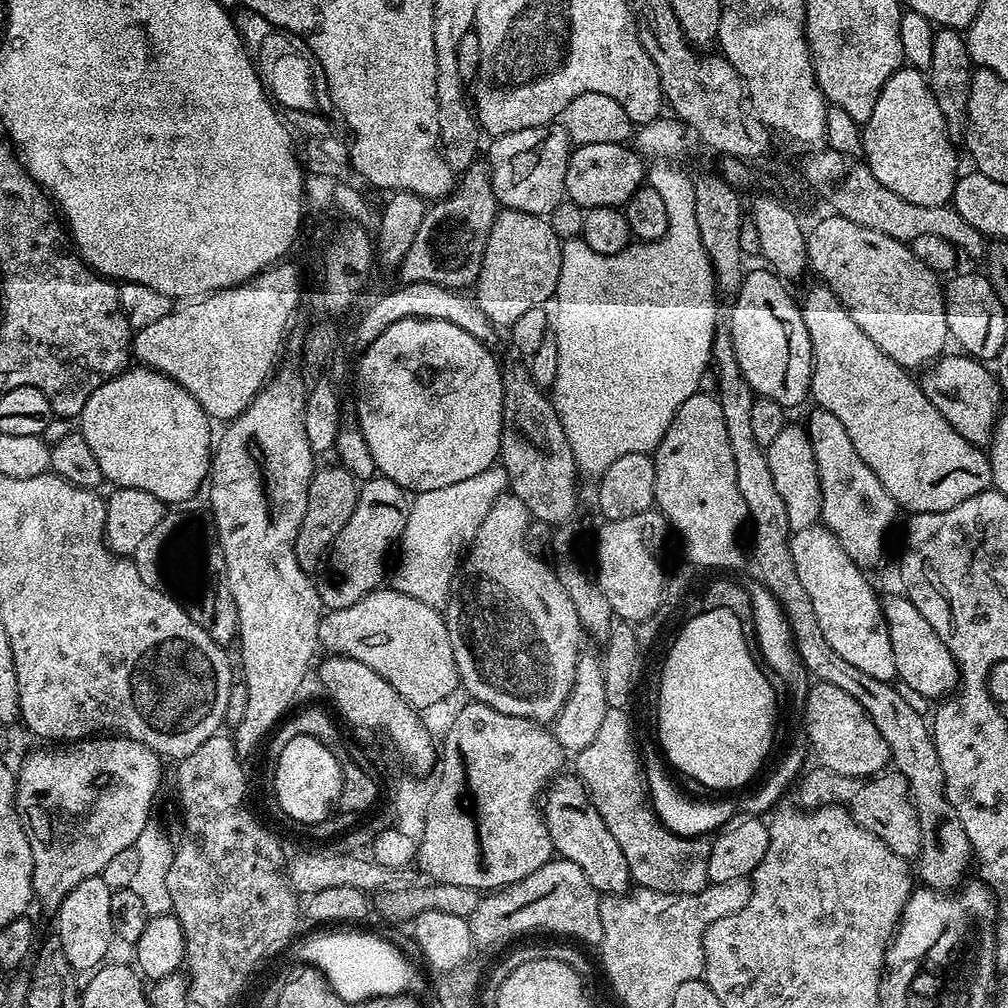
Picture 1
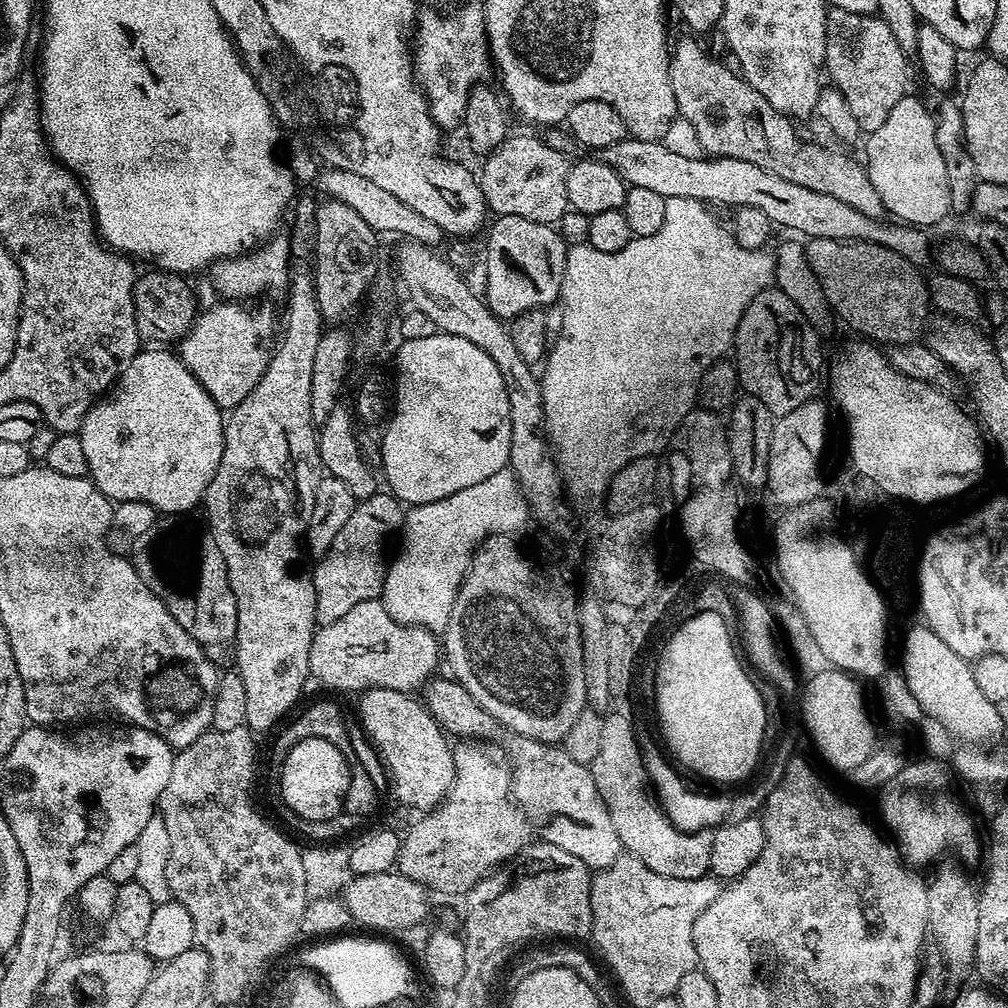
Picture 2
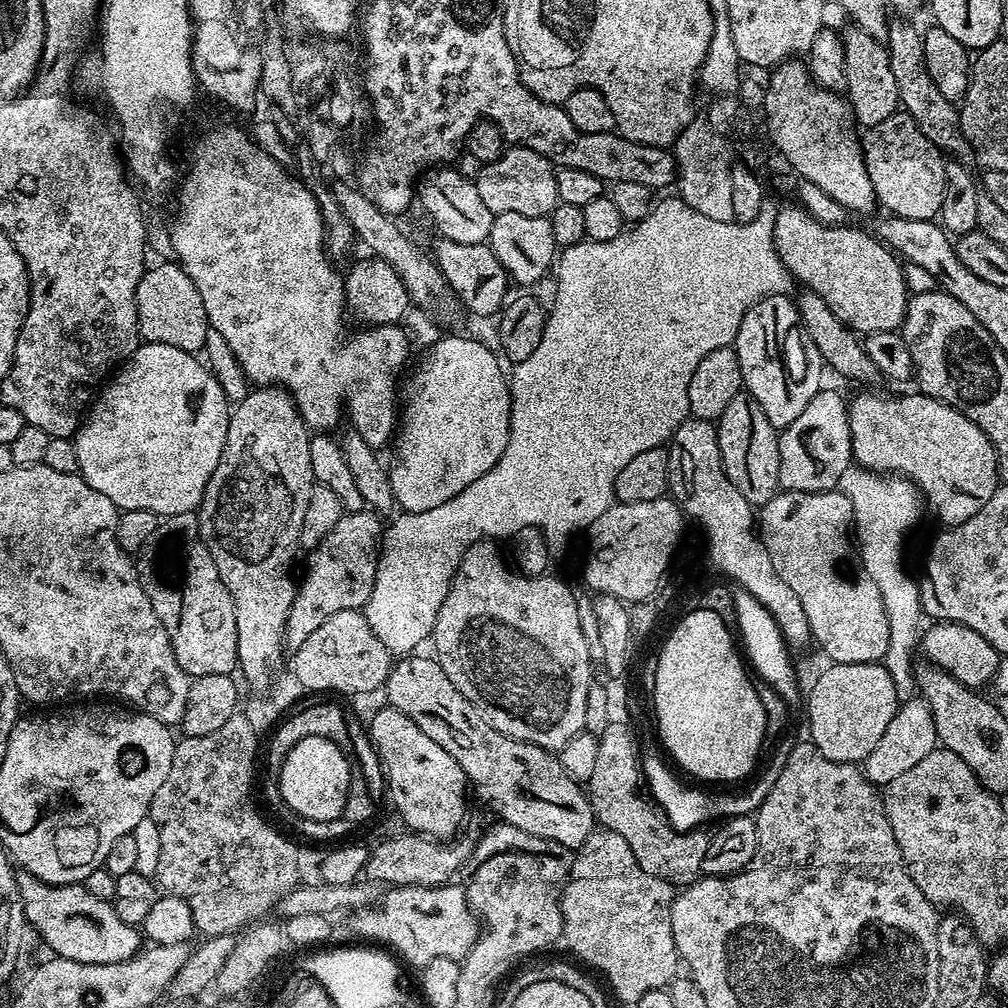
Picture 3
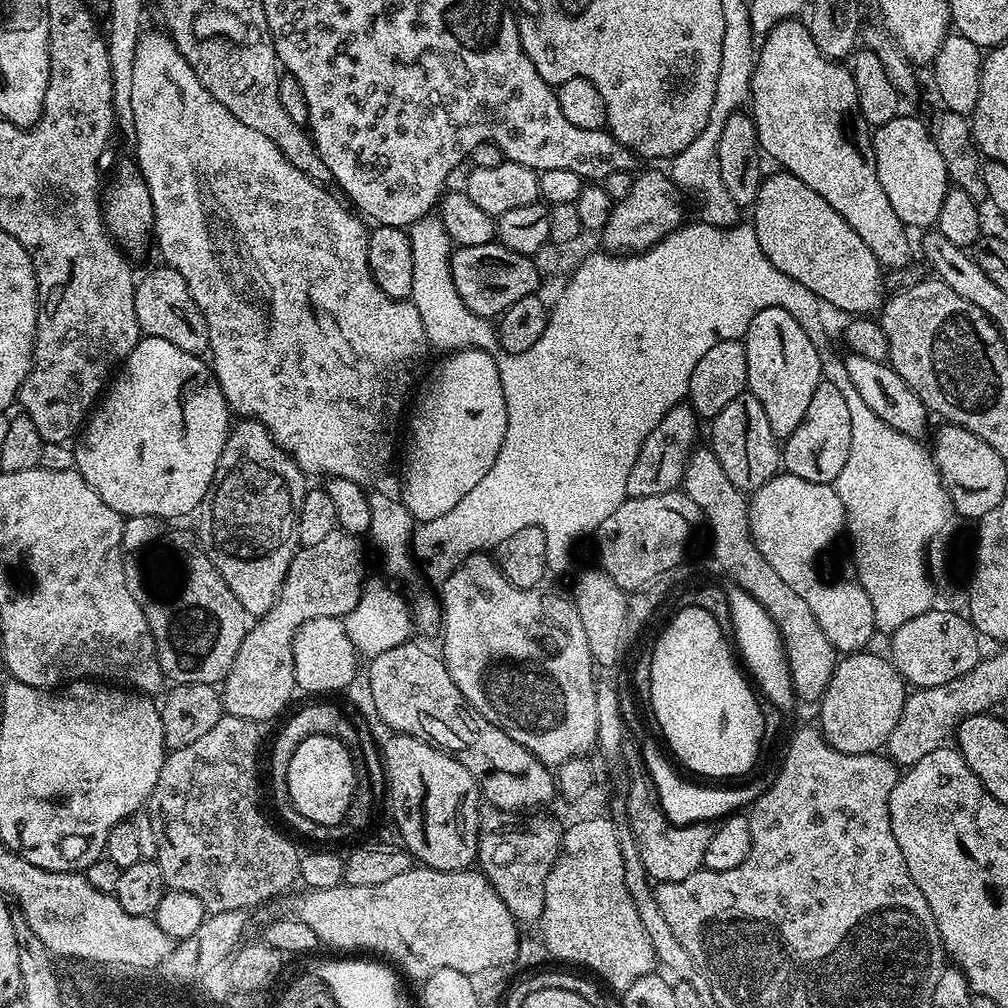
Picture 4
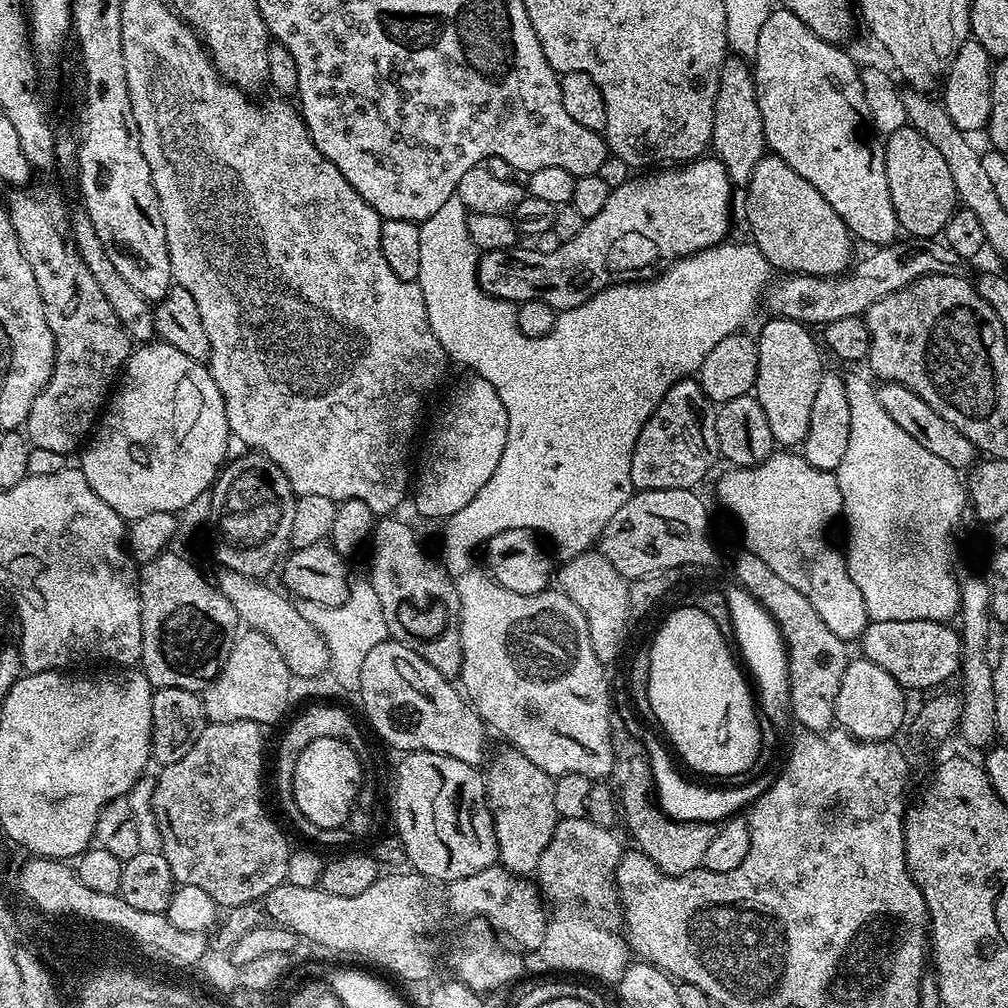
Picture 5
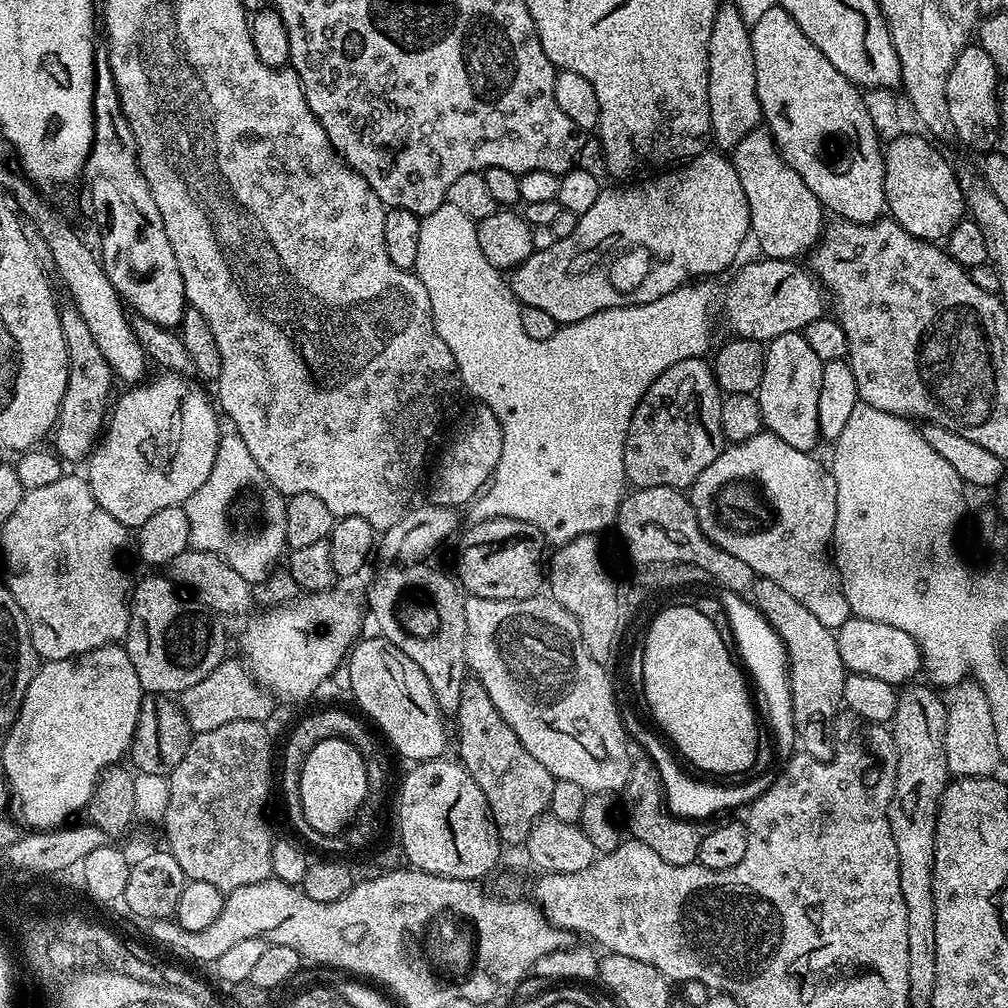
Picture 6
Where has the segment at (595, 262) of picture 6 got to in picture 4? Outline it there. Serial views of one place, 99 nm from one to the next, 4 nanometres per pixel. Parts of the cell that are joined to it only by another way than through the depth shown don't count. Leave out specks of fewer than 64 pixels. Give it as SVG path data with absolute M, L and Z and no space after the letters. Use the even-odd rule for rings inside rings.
M667 171L644 172L641 176L637 175L630 186L630 194L626 194L626 198L613 203L610 222L606 222L602 233L602 239L604 239L603 251L613 254L635 254L645 252L658 241L665 240L675 228L679 228L685 223L683 198L685 199L682 195L682 189L672 180ZM496 240L482 246L457 247L452 253L450 266L459 297L472 313L487 320L503 315L519 299L537 293L542 283L533 257L518 254Z

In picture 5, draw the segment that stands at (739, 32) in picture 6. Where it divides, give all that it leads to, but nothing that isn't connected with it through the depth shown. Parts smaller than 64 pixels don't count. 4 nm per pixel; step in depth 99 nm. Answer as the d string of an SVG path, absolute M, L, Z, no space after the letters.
M732 54L725 59L724 65L720 68L718 94L714 102L714 130L710 145L715 159L723 162L726 174L736 186L748 185L752 167L766 152L762 110L758 110L754 72L749 65L747 68L744 64L747 63L741 57Z

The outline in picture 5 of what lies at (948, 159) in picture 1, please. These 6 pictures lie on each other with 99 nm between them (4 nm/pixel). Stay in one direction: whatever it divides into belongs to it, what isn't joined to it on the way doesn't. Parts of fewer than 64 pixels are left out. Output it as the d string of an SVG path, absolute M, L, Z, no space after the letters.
M910 126L902 130L894 130L894 134L890 134L883 141L883 145L886 182L890 190L890 198L894 202L894 214L901 229L912 238L939 237L946 222L958 207L954 178L950 178L946 158L942 158L941 152L931 142L926 142L926 138L918 134L918 130Z

